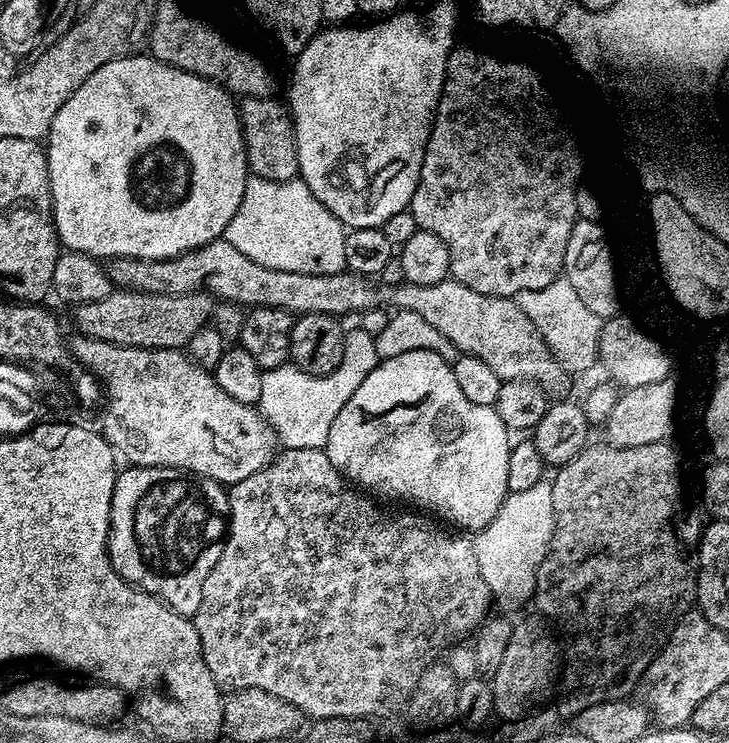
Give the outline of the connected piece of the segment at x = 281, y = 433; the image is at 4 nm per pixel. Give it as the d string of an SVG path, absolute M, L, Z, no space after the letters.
M356 326L352 333L348 332L343 337L343 344L341 361L328 376L311 376L291 363L264 372L258 411L284 448L323 448L330 426L334 418L338 418L338 410L346 406L350 394L358 390L362 378L376 368L376 337Z

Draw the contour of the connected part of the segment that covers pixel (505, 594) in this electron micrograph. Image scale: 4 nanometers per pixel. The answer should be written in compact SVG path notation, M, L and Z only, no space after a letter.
M547 483L530 486L530 490L508 492L500 504L498 514L488 525L475 533L476 540L471 541L472 553L476 556L480 577L488 587L489 597L504 608L520 608L531 601L536 594L536 571L542 562L548 539L552 537L552 493Z

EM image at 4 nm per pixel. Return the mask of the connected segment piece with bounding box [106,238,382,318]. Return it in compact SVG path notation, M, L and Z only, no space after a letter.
M223 238L210 241L206 246L195 248L193 252L183 252L172 260L109 260L106 264L108 278L117 289L129 292L149 292L159 296L189 296L191 292L207 292L220 302L239 304L253 308L277 308L293 314L320 314L343 318L347 312L359 314L369 308L381 307L380 292L371 279L355 275L347 270L333 276L315 276L314 274L294 274L288 270L270 270L258 266L256 262L238 254L234 246Z

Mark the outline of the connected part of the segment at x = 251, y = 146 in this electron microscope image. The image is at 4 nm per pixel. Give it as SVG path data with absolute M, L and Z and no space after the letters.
M244 98L239 101L240 125L246 146L248 171L270 182L286 182L297 179L300 167L296 153L296 133L292 130L291 115L276 98Z

